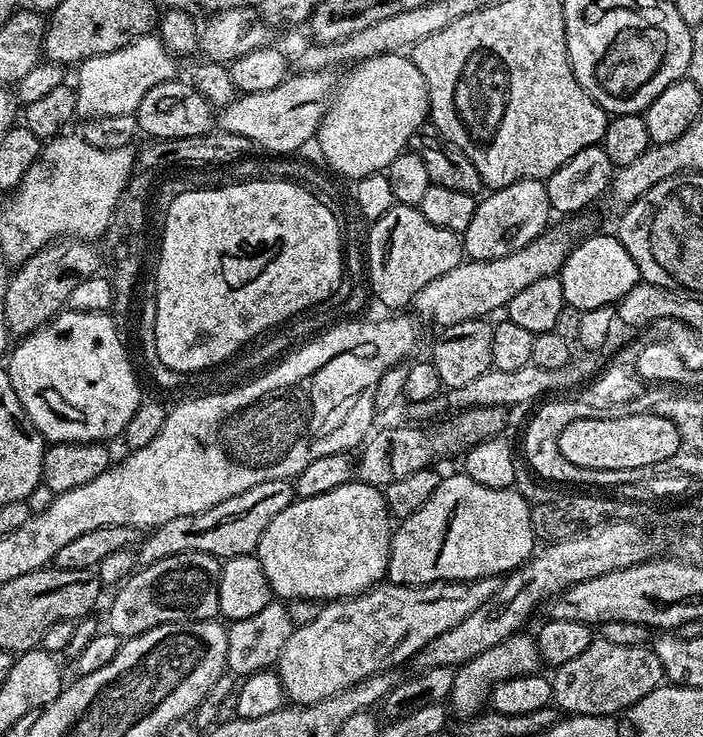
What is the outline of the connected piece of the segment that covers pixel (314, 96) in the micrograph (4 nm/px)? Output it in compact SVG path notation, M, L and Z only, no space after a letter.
M325 70L322 72L306 72L306 71L299 71L298 76L295 74L289 75L286 79L282 81L278 86L274 86L274 90L258 90L257 92L246 92L240 95L237 95L236 99L230 101L226 107L219 109L218 112L218 128L219 131L222 132L229 132L230 134L238 134L242 138L246 138L247 140L252 141L253 145L257 149L265 148L263 150L265 153L268 154L296 154L300 147L303 146L307 140L311 141L313 137L315 137L316 132L320 128L320 120L324 117L324 109L328 107L330 103L330 97L333 95L334 92L334 80L332 84L332 72Z

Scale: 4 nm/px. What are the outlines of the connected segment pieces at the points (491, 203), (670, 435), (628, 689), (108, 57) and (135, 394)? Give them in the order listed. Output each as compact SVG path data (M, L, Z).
M519 180L505 188L489 191L477 203L474 218L470 218L470 226L462 233L465 257L468 260L493 260L514 254L544 233L549 227L548 216L552 215L544 180Z
M651 410L625 414L620 418L598 420L582 420L571 422L566 426L560 436L560 454L565 460L575 466L584 468L630 468L652 466L654 463L663 462L670 458L678 450L682 432L676 428L674 422L666 418L658 417Z
M599 638L593 639L590 646L586 646L586 650L582 650L582 654L578 654L578 658L570 658L570 662L559 665L555 669L556 673L551 673L550 679L552 682L552 698L555 707L561 713L571 714L574 716L615 716L625 712L630 706L634 706L642 698L646 698L646 694L650 694L655 688L661 687L662 681L665 679L662 666L658 662L655 651L648 646L614 646L614 642L606 642Z
M149 34L131 40L126 46L110 54L92 56L79 65L74 87L76 89L76 116L91 118L110 114L133 114L146 98L146 90L177 75L173 53L160 41L159 35Z
M65 310L11 349L8 377L30 422L48 444L112 442L142 403L136 372L112 318L102 312Z

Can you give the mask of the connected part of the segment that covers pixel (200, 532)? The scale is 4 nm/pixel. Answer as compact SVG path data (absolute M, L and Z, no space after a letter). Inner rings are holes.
M271 480L270 482L262 482L258 486L250 486L250 490L242 490L242 494L234 494L230 498L226 498L226 502L218 502L218 506L210 506L210 510L202 510L198 514L186 514L182 518L170 518L170 522L162 522L156 528L151 529L147 533L148 536L139 541L138 544L138 560L141 565L153 564L162 558L170 558L174 554L182 554L183 552L205 552L217 558L227 558L230 556L247 556L255 553L260 546L260 536L266 530L266 526L270 526L270 522L274 518L278 518L278 514L282 514L282 510L286 510L286 506L294 503L294 484L292 480Z

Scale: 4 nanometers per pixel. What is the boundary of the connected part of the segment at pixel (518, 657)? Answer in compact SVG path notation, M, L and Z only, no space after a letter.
M517 634L506 638L502 642L498 642L498 646L490 646L490 650L482 650L482 654L478 654L473 660L469 660L468 663L462 664L456 669L450 697L450 708L455 715L457 712L460 718L476 716L485 711L492 690L497 684L501 684L503 680L530 676L541 671L542 661L535 639L531 635L524 635Z

